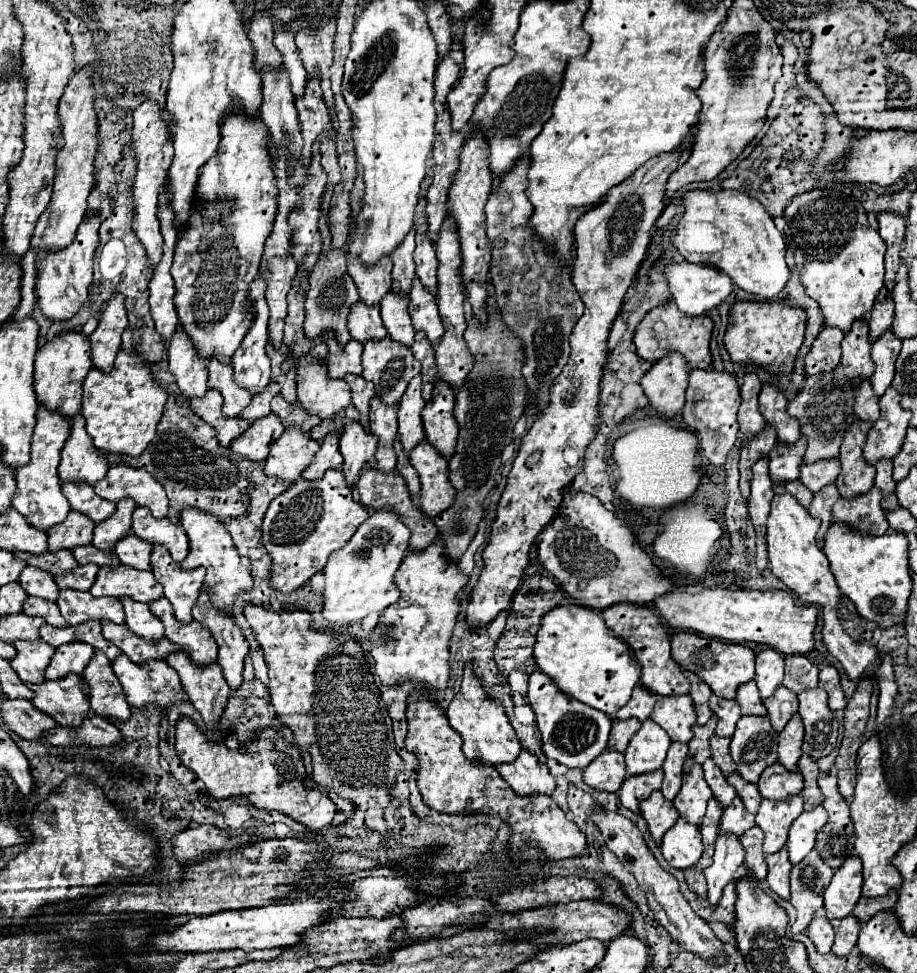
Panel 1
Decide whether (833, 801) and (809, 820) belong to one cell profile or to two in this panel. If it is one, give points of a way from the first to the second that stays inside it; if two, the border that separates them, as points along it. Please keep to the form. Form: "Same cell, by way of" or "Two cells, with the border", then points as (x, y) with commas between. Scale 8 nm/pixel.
Two cells, with the border (815, 848), (816, 837), (822, 830), (822, 827), (828, 822), (828, 812), (824, 809), (823, 805)

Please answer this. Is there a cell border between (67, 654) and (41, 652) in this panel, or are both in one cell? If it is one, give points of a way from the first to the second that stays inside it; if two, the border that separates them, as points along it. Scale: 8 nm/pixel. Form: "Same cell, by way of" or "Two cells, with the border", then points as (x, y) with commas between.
Two cells, with the border (45, 679), (44, 671), (46, 670), (46, 667), (49, 667), (50, 661), (53, 659), (55, 648)

